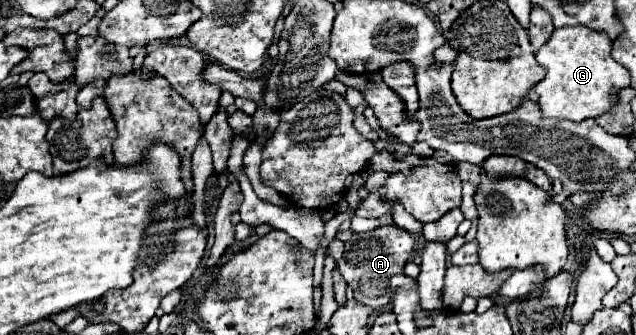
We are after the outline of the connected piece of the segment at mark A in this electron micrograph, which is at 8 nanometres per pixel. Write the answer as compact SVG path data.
M382 226L372 232L354 234L346 242L346 252L338 260L338 270L352 288L356 300L368 304L372 310L378 310L392 302L392 294L396 288L408 290L417 287L417 280L404 276L404 264L408 262L412 250L414 250L414 236L410 232L398 226Z

